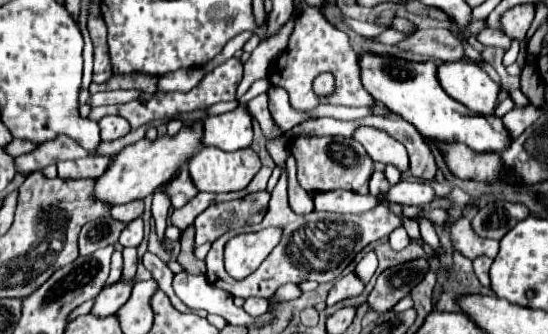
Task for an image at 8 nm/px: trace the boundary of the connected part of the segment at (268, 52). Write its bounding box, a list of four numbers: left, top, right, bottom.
[236,20,294,98]

